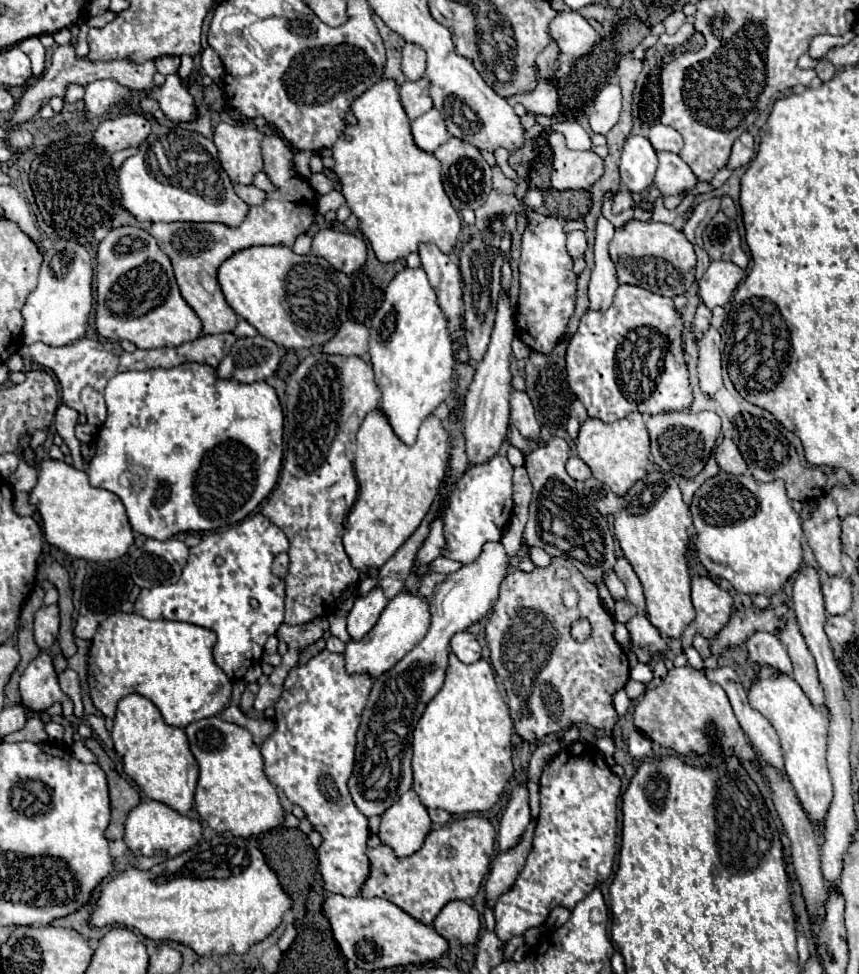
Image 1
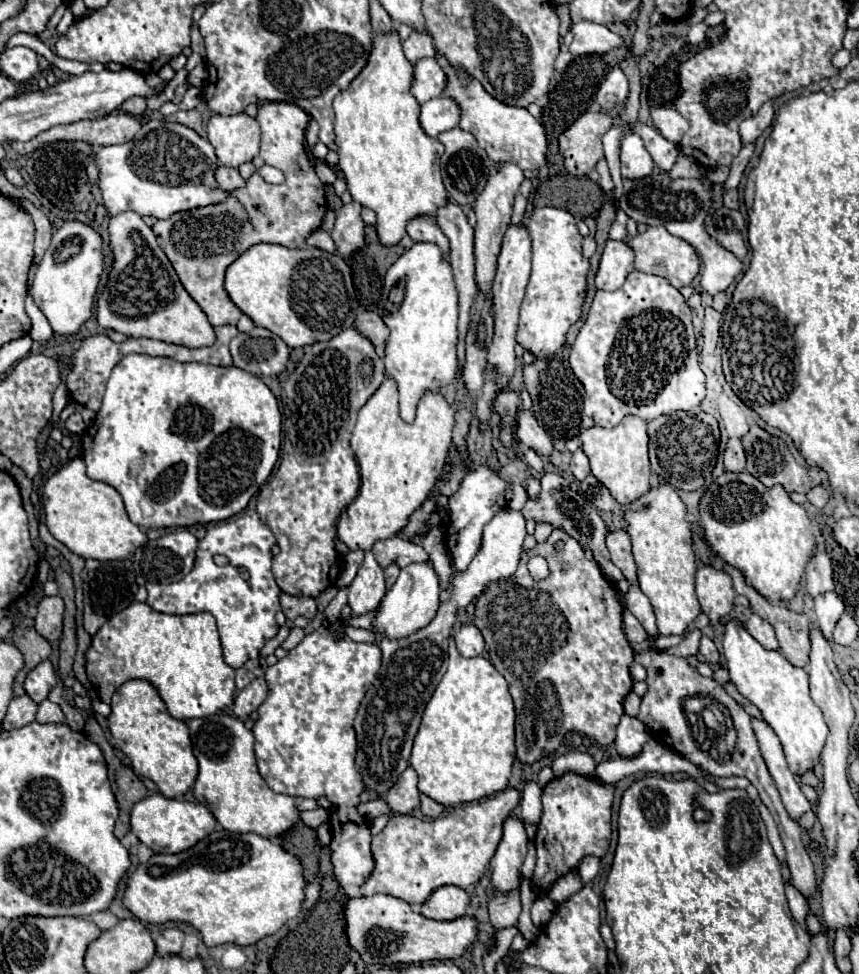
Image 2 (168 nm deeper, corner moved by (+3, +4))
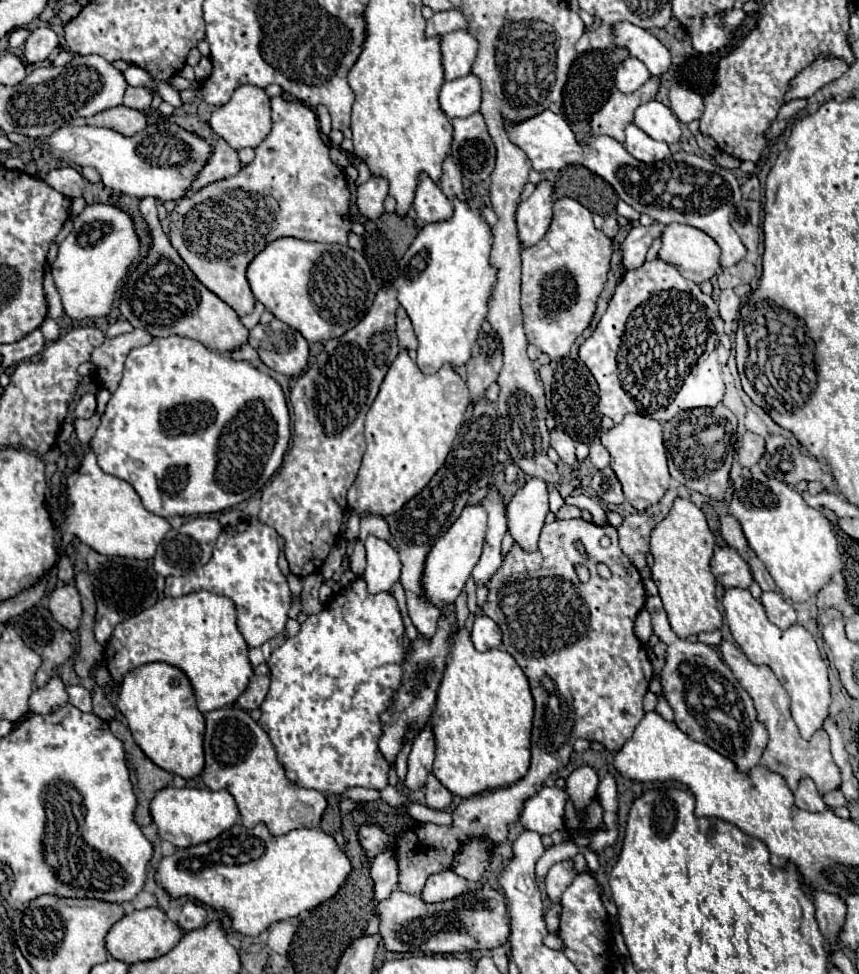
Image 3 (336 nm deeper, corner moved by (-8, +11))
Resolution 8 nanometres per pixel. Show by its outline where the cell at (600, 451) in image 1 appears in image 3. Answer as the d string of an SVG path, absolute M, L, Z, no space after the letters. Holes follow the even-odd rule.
M628 413L622 419L622 423L602 433L600 439L612 457L610 467L614 469L622 485L626 501L638 511L644 511L652 503L658 503L664 497L670 483L670 473L666 465L666 449L662 441L662 425L646 415Z

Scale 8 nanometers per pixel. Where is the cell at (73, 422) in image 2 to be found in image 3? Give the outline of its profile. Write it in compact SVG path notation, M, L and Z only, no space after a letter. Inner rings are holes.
M84 395L78 405L76 405L76 417L82 417L82 419L88 419L92 417L96 411L96 397L94 395Z

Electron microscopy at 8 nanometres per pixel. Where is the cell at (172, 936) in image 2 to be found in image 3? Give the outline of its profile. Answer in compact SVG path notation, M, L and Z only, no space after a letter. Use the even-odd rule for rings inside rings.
M186 903L182 907L182 913L178 917L178 925L182 931L194 931L194 929L200 929L202 923L206 919L206 911L196 905L196 903Z

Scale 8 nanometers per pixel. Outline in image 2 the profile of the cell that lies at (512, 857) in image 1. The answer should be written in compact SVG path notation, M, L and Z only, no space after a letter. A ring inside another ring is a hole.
M513 890L507 896L489 892L489 916L491 916L491 924L495 930L517 926L519 914L521 914L519 890Z

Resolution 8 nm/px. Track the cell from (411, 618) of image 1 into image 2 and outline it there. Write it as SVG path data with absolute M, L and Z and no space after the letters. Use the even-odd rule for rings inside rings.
M417 562L417 564L409 564L409 566L401 568L397 582L385 594L385 598L381 602L381 610L379 610L377 618L373 620L375 630L383 632L387 638L403 638L403 636L409 636L409 634L421 630L435 618L435 612L441 602L439 592L441 592L439 576L431 562Z

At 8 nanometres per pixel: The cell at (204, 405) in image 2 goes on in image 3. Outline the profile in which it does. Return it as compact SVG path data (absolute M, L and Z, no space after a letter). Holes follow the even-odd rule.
M172 335L166 339L154 339L150 345L132 349L128 353L120 387L112 393L112 397L108 401L108 407L102 415L102 423L98 425L98 431L96 431L94 439L90 441L90 449L96 453L98 465L104 473L110 473L110 475L120 477L126 483L130 483L136 489L136 493L140 495L142 505L150 513L170 519L174 515L180 515L180 517L210 515L210 513L218 513L218 511L230 509L230 507L246 501L258 489L262 489L264 483L276 473L276 469L280 467L282 457L288 449L288 441L290 441L290 413L286 407L286 397L284 397L282 387L268 373L258 371L248 361L234 361L234 359L226 357L224 353L210 351L198 341Z

